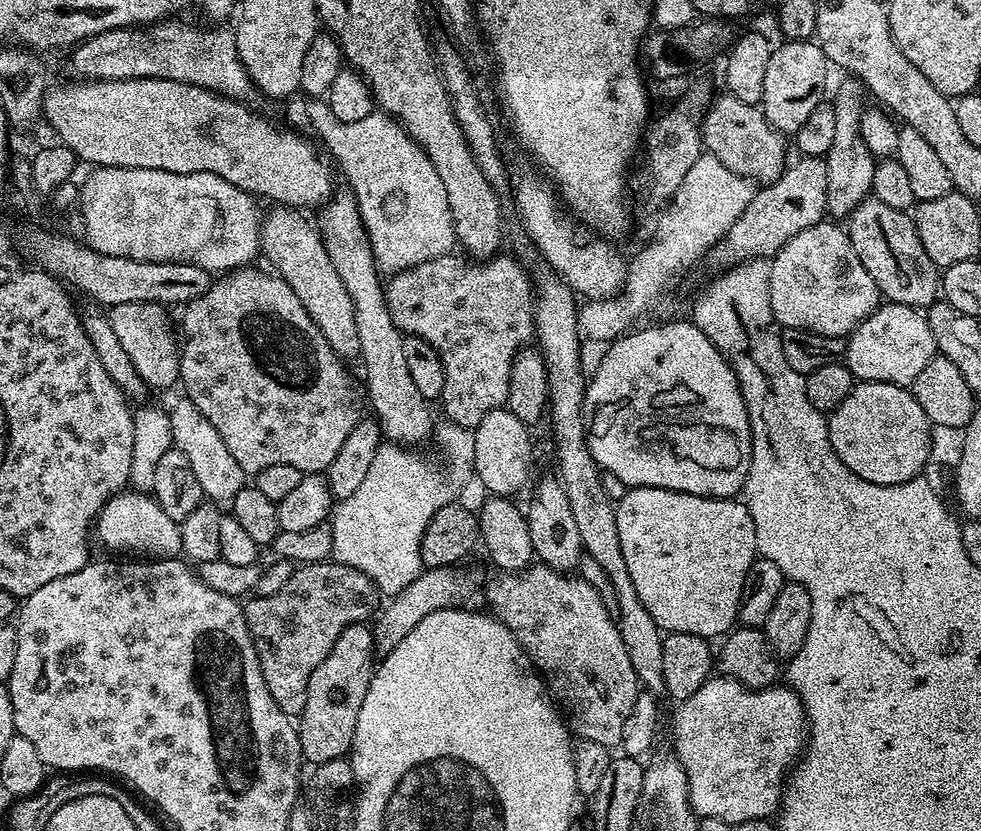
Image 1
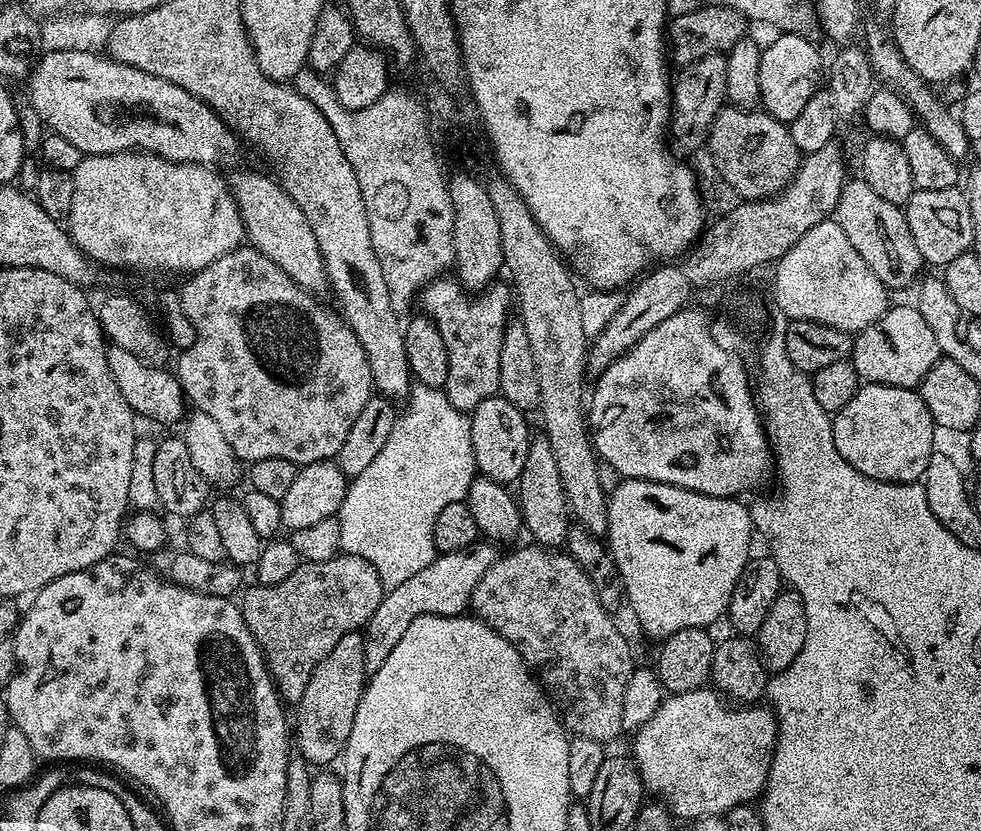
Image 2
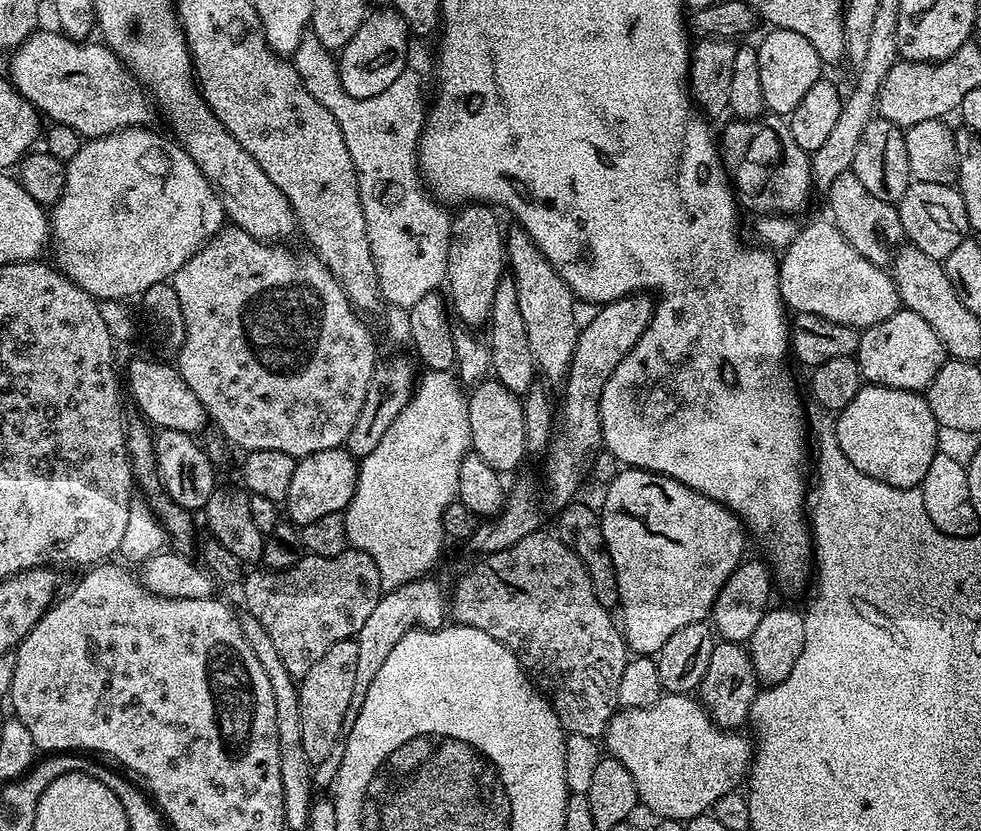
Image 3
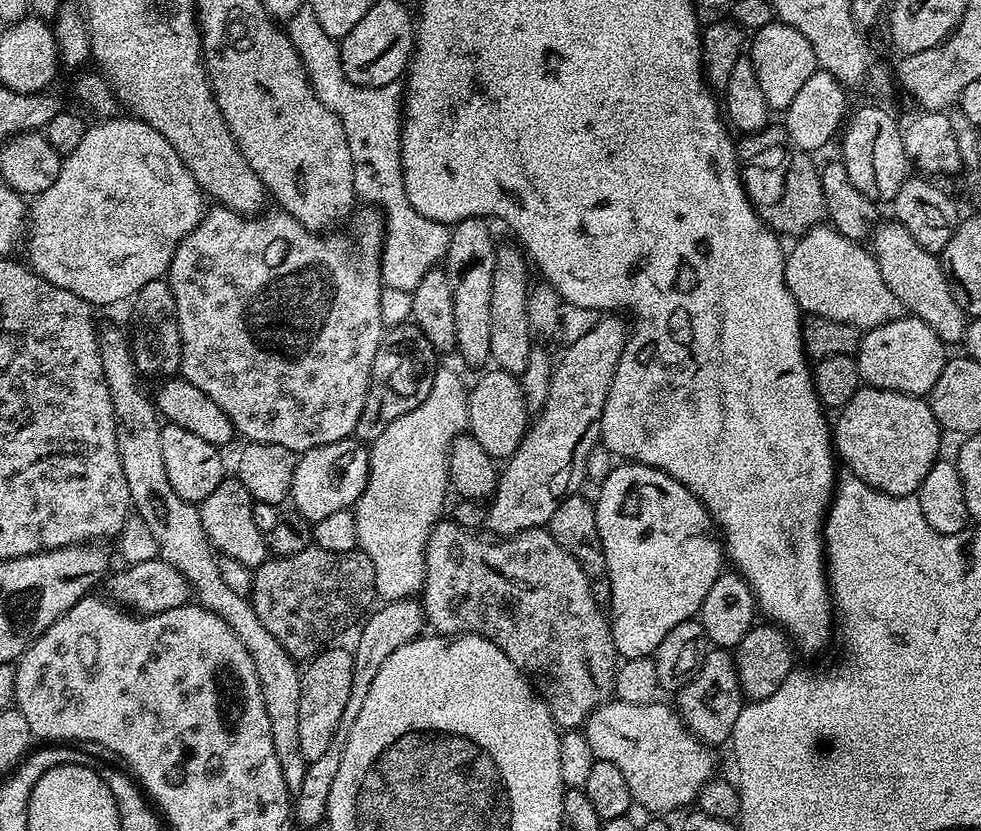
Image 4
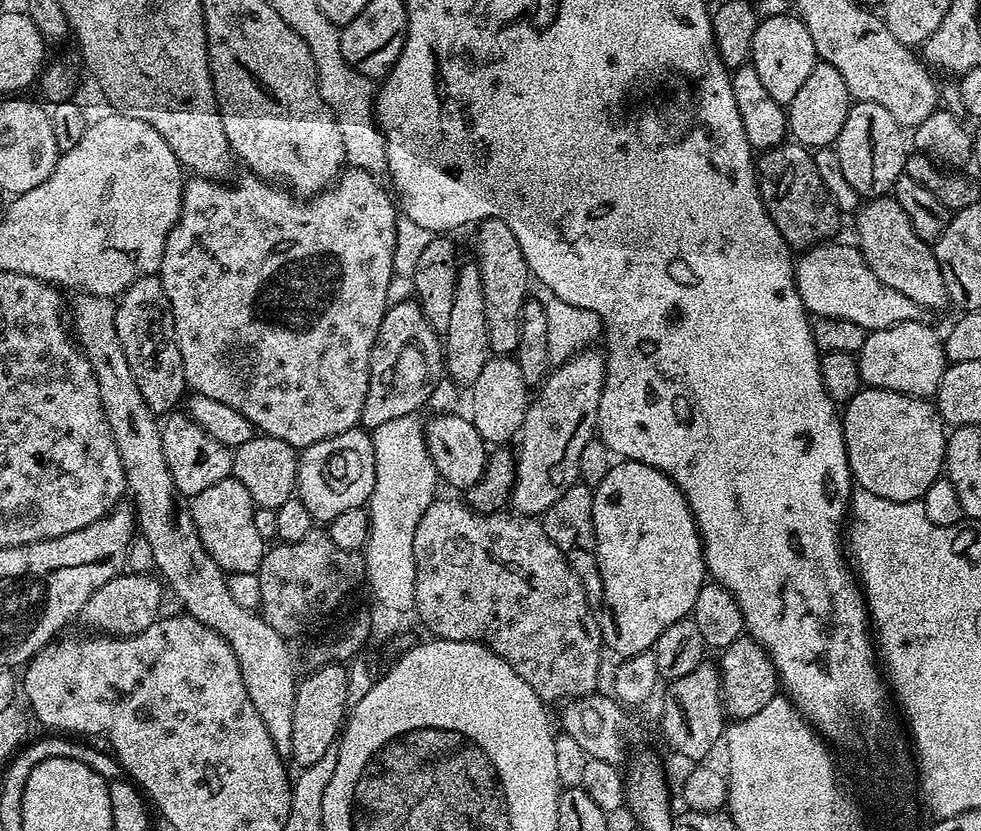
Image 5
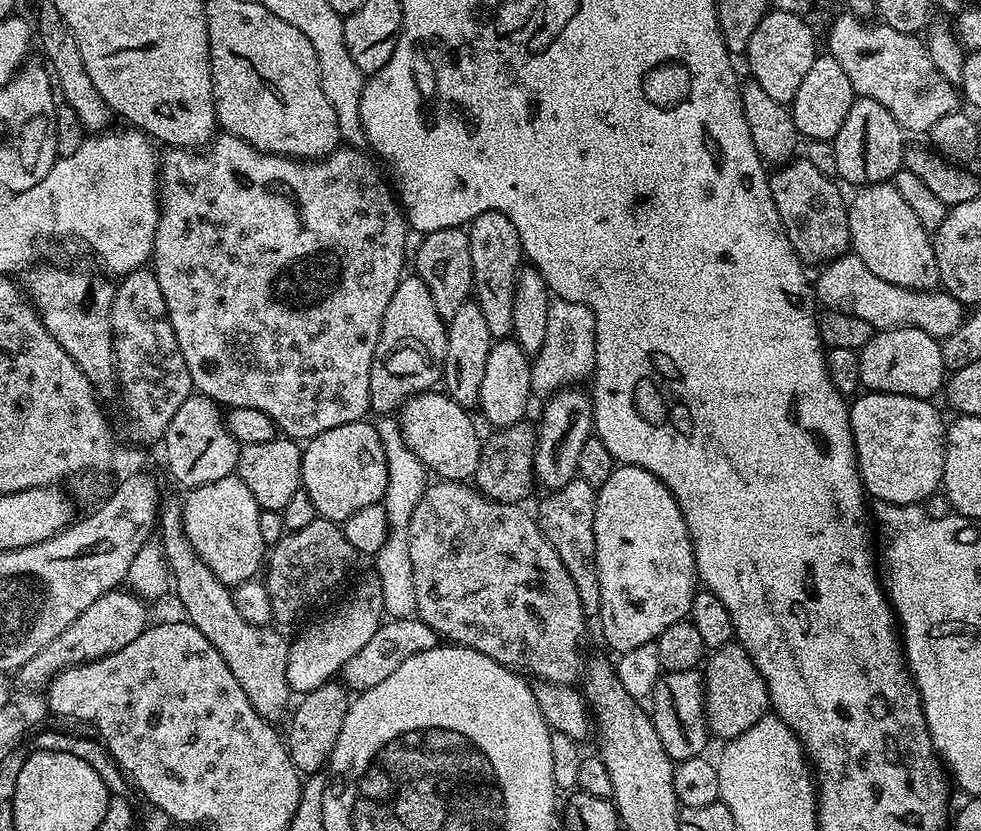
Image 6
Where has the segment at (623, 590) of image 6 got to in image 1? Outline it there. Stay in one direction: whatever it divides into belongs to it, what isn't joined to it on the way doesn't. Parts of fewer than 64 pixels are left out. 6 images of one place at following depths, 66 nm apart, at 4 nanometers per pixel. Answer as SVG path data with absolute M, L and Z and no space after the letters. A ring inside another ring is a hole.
M629 488L616 504L616 521L630 582L661 630L720 638L737 623L746 574L758 558L754 518L744 503L665 488Z

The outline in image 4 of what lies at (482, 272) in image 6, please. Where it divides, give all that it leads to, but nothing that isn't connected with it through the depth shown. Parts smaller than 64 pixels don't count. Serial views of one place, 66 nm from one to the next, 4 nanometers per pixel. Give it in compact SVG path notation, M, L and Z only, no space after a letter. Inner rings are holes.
M497 247L494 283L490 289L490 360L501 372L524 373L526 362L530 362L530 350L534 347L534 329L528 321L528 268L529 261L519 247Z

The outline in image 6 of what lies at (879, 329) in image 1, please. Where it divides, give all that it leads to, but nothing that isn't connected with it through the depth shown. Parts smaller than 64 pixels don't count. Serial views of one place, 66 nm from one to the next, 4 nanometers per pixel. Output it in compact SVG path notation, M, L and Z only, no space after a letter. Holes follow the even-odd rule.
M886 328L877 331L866 342L866 346L859 351L860 365L862 366L861 385L869 392L885 392L886 394L902 394L913 396L919 400L935 397L935 392L945 387L946 369L942 362L940 340L926 334L917 328Z

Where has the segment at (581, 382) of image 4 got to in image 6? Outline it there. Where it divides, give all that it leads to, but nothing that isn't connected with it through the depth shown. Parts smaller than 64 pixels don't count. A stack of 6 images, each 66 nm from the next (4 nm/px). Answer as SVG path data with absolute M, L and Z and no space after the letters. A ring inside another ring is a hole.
M567 386L553 392L543 402L540 424L535 425L536 446L532 453L532 470L537 481L545 484L545 489L561 488L566 482L577 479L578 457L582 442L593 435L592 398L587 391L579 392L579 387Z

